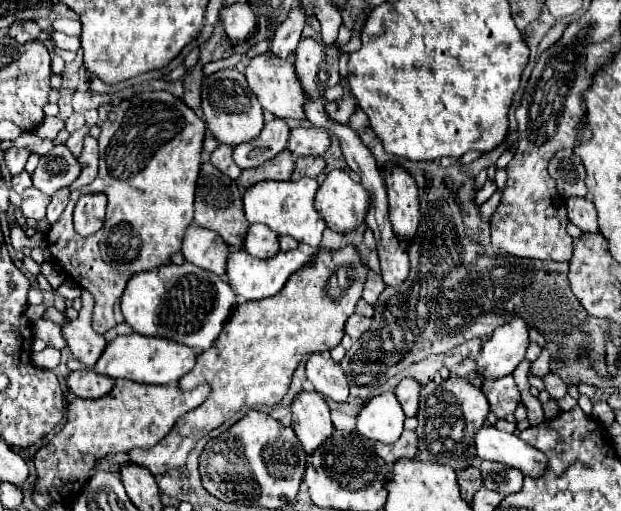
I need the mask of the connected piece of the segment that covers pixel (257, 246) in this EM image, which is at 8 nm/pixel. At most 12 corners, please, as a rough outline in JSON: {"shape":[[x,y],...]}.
{"shape":[[250,225],[242,249],[258,259],[280,251],[278,235]]}

